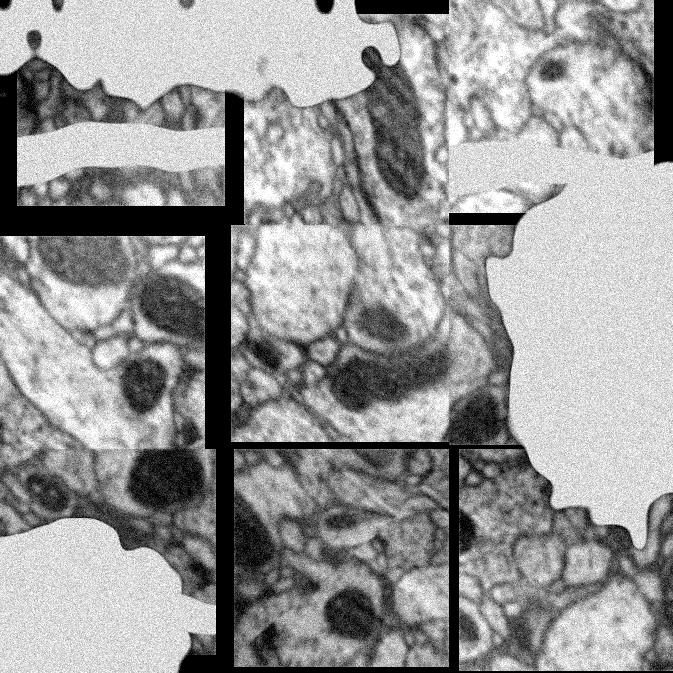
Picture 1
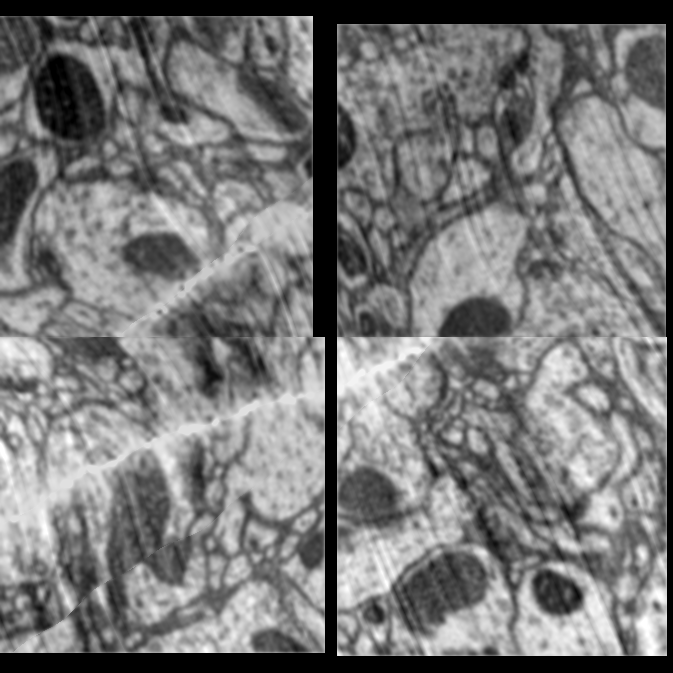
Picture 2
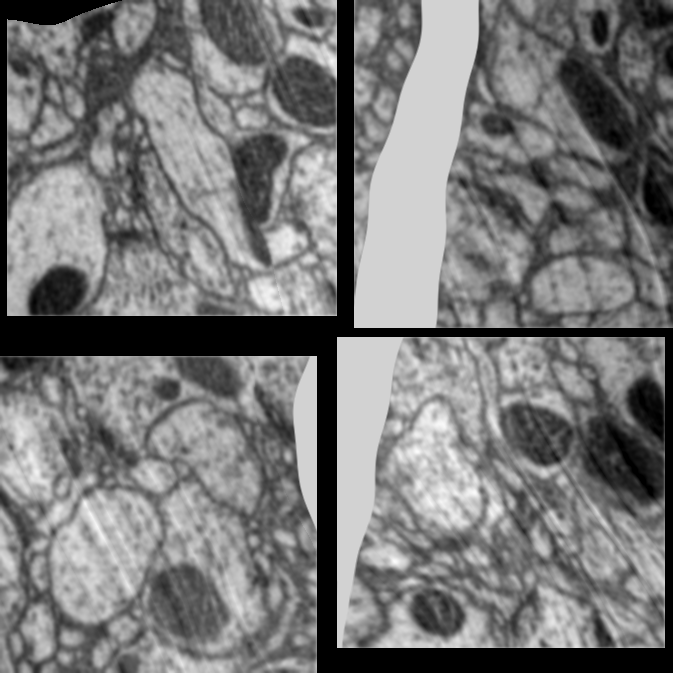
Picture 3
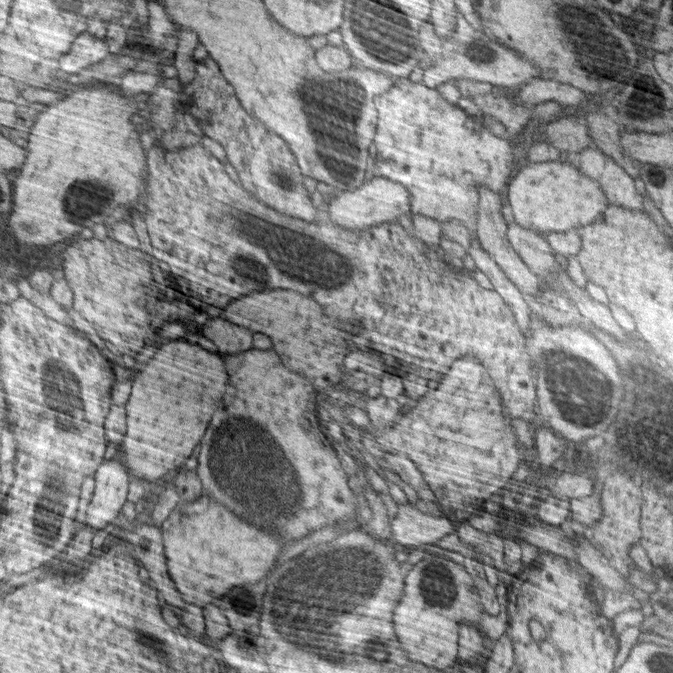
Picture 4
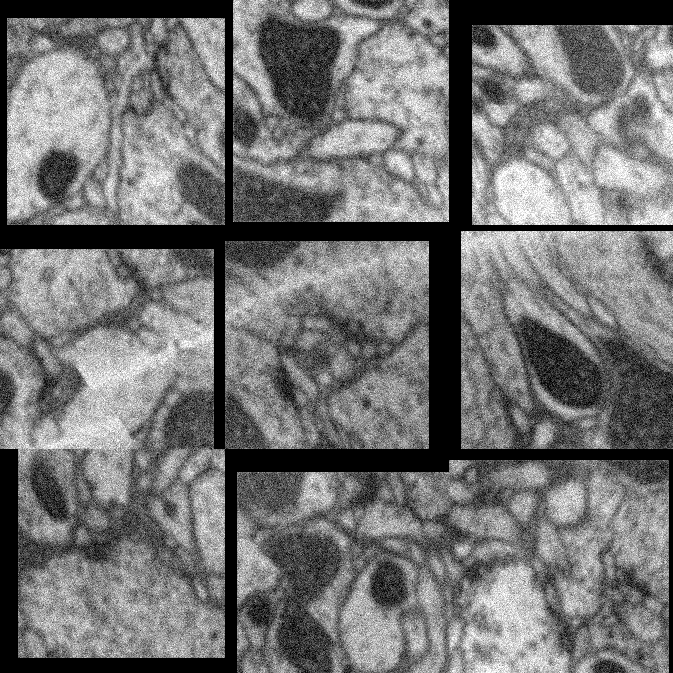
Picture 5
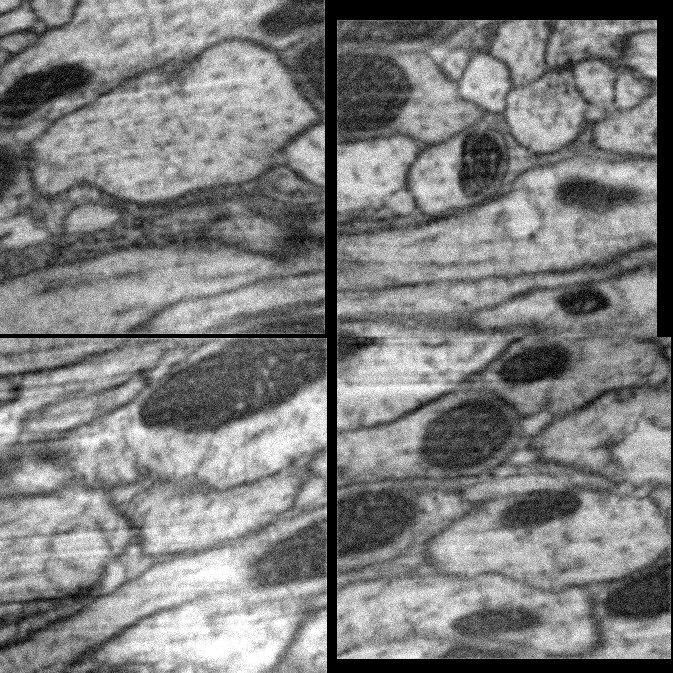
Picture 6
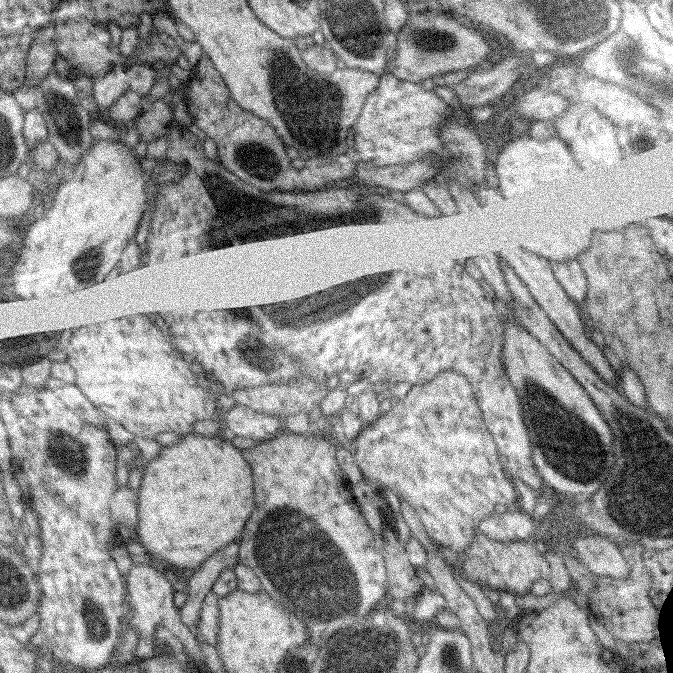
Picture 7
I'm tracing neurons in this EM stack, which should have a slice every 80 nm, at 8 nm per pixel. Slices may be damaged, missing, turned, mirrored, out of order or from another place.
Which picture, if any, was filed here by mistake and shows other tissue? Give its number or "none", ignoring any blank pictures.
6

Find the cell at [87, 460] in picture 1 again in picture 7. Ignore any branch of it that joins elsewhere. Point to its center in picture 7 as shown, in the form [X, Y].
[11, 198]

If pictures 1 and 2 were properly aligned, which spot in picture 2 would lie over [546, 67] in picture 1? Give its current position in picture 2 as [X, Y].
[317, 351]

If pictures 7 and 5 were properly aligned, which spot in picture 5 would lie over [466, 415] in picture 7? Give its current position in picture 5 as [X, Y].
[471, 365]

